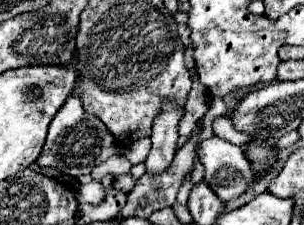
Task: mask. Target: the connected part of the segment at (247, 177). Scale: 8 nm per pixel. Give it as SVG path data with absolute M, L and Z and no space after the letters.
M218 136L202 140L198 158L204 166L204 182L224 202L242 196L254 182L254 170L242 148Z

